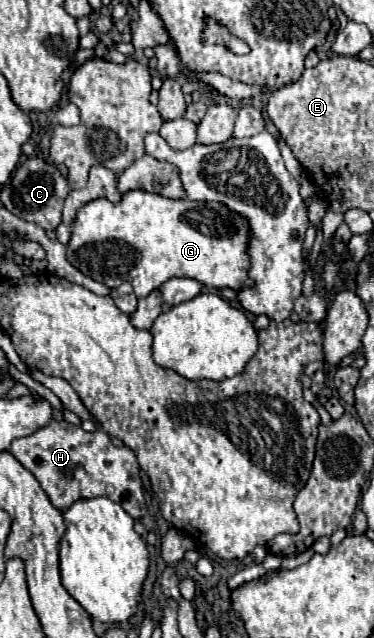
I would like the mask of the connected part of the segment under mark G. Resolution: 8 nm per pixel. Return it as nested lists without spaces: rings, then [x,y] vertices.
[[[130,190],[120,204],[98,198],[78,210],[68,244],[68,260],[82,274],[116,288],[122,282],[134,286],[138,298],[148,296],[170,278],[192,278],[208,288],[244,290],[252,286],[248,276],[250,224],[244,216],[220,202],[170,200],[144,190]]]

